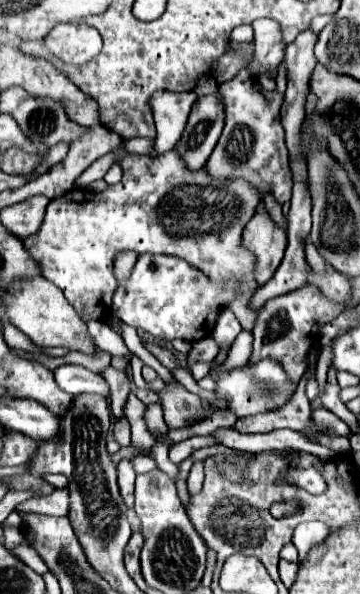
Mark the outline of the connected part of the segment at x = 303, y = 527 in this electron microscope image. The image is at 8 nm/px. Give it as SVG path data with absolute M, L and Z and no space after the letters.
M320 521L305 522L296 527L294 537L292 537L292 543L298 549L298 563L302 563L306 559L308 551L316 543L322 543L326 539L326 533L328 533L326 531L326 525Z

